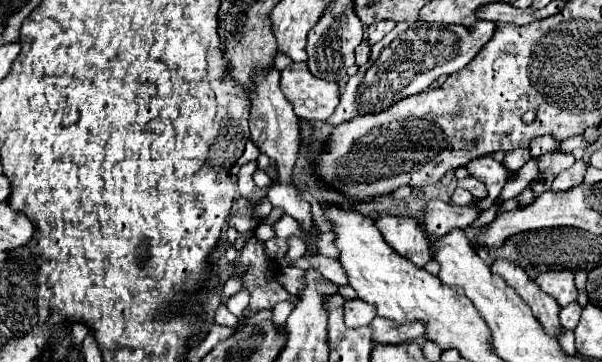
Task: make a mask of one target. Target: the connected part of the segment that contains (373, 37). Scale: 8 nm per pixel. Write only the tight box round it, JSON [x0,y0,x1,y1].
[368,21,394,45]

